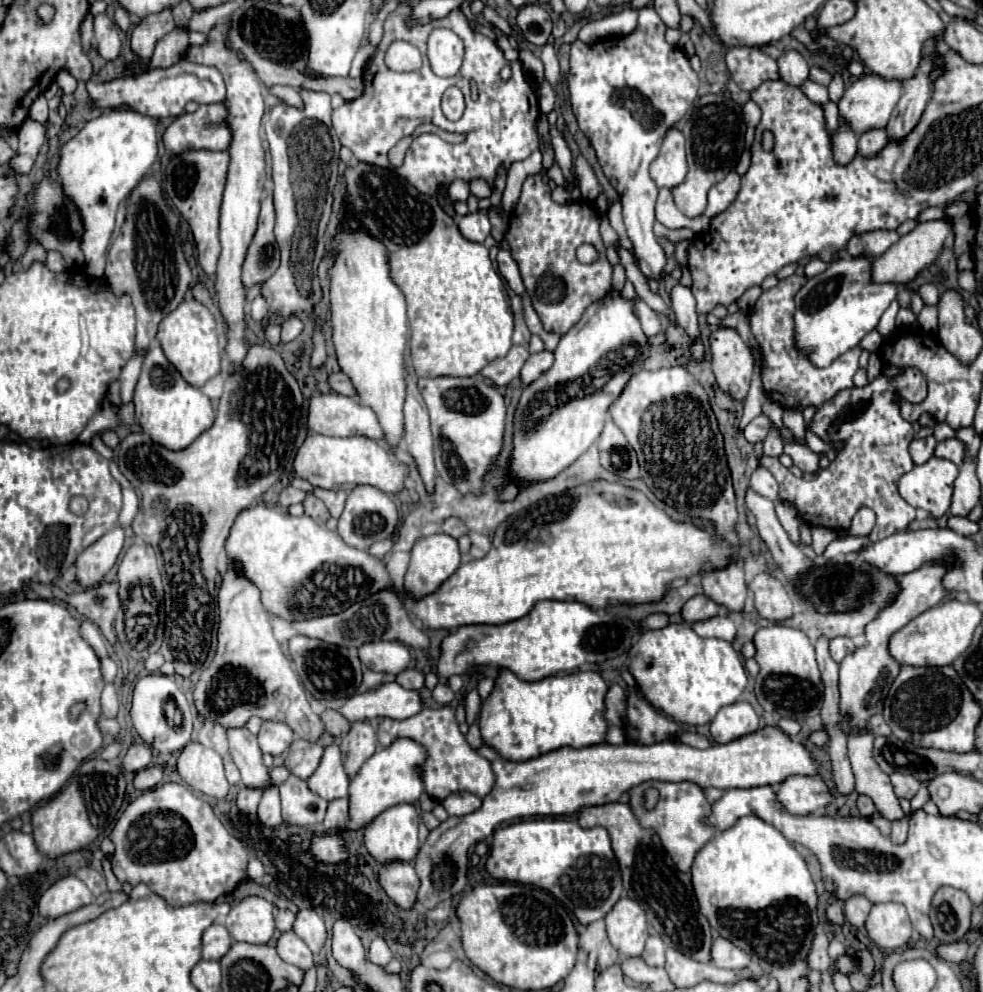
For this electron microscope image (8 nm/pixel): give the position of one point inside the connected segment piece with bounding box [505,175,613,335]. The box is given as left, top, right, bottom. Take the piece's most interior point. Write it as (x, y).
(542, 236)

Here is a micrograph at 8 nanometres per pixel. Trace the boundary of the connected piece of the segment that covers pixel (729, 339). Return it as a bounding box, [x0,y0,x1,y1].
[709,327,755,401]

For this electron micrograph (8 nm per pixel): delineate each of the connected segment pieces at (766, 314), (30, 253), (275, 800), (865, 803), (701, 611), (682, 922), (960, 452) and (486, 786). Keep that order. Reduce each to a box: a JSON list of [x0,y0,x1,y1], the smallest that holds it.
[[749,275,861,409],[21,241,47,269],[259,785,283,827],[857,795,877,817],[681,595,719,623],[579,803,711,963],[935,439,965,465],[377,705,495,801]]

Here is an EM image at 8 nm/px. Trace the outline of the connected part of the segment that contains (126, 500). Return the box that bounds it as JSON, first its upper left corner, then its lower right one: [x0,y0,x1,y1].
[117,489,139,529]

